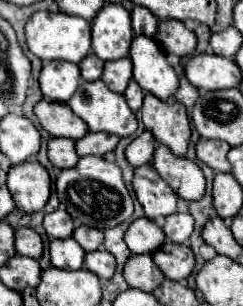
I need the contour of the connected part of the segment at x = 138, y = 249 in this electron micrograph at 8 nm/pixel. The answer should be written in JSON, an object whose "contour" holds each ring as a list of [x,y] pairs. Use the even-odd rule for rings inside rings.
{"contour":[[[149,218],[135,220],[125,232],[125,244],[133,254],[153,254],[165,242],[163,230]]]}

